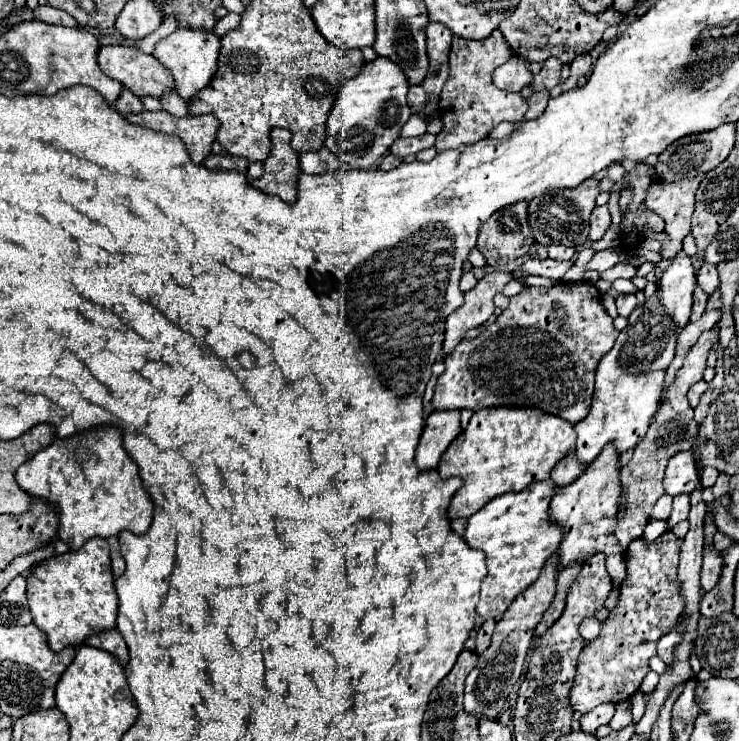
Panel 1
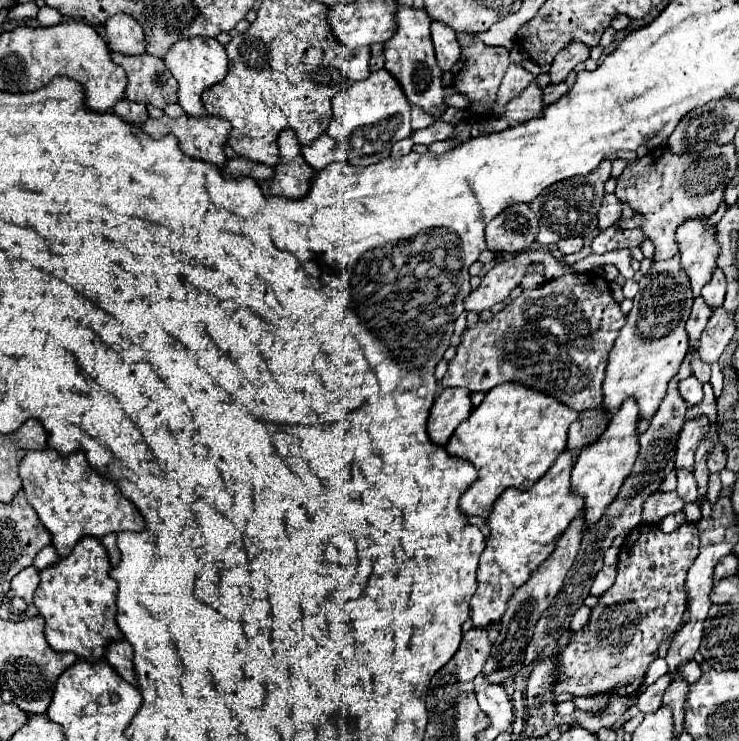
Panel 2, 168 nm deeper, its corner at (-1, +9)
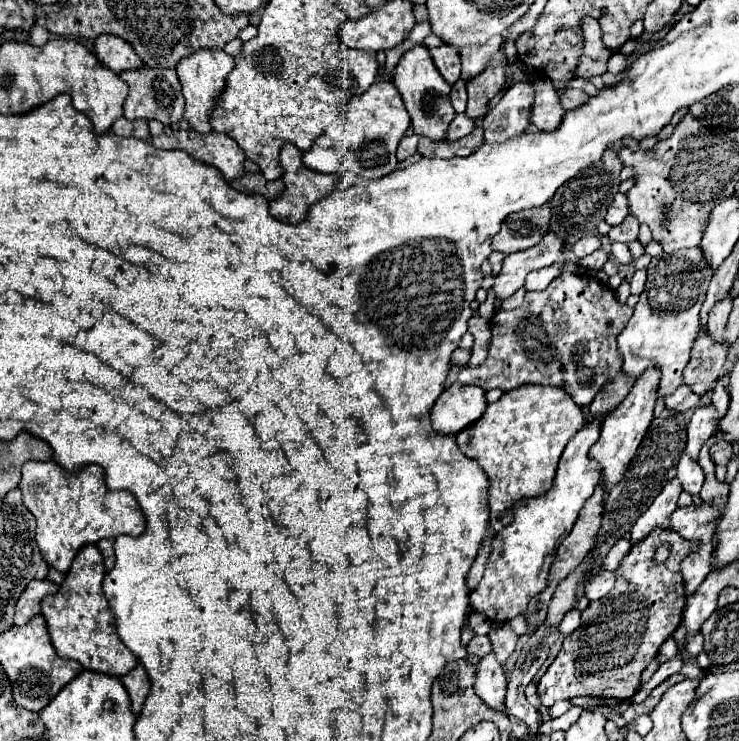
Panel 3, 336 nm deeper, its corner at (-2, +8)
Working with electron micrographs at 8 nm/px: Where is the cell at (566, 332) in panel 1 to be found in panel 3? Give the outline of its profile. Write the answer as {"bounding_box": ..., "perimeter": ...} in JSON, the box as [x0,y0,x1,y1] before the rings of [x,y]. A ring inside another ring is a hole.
{"bounding_box":[457,272,633,408],"perimeter":[[[565,272],[555,278],[543,292],[527,292],[525,306],[517,310],[499,310],[491,320],[493,338],[485,364],[481,364],[479,368],[463,368],[457,380],[461,384],[481,386],[483,390],[499,388],[503,392],[509,392],[523,384],[559,386],[571,394],[575,404],[587,408],[599,388],[621,372],[623,358],[617,348],[617,336],[627,326],[631,316],[633,308],[619,302],[615,292],[597,278],[587,274],[579,276],[573,272]]]}

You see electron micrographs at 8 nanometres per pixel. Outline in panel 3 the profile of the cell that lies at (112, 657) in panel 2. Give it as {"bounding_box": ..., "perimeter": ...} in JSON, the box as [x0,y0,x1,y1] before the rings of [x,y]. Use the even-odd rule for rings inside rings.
{"bounding_box":[121,664,149,716],"perimeter":[[[139,664],[137,668],[133,668],[129,674],[125,674],[121,678],[127,694],[129,694],[129,700],[131,700],[131,710],[133,714],[137,716],[141,712],[141,706],[149,694],[149,678],[147,678],[147,672],[143,668],[143,664]]]}

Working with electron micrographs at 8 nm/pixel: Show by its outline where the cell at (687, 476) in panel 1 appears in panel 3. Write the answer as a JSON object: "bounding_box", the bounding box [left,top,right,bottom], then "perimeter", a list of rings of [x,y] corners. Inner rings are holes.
{"bounding_box":[685,404,719,460],"perimeter":[[[713,404],[699,406],[695,410],[695,414],[691,416],[687,424],[687,448],[685,450],[691,458],[697,460],[701,446],[715,434],[717,422],[719,422],[719,412],[715,410]]]}

